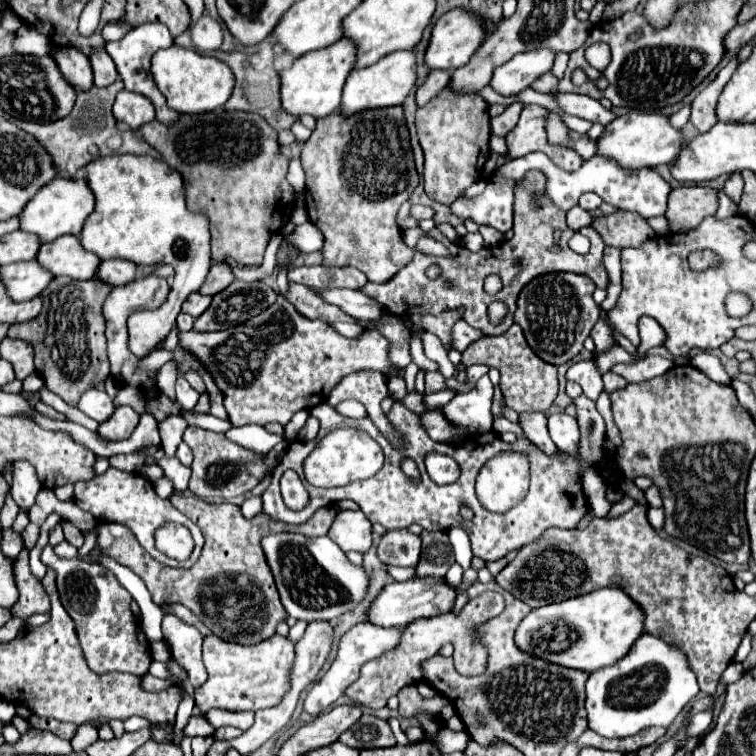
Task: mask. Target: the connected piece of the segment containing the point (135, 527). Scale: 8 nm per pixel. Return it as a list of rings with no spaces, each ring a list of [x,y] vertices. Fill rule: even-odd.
[[[109,468],[105,474],[101,476],[95,476],[93,480],[89,482],[77,482],[75,484],[75,504],[87,512],[91,512],[95,518],[101,518],[103,522],[119,522],[119,524],[125,524],[133,530],[133,534],[137,536],[139,544],[159,562],[167,564],[170,567],[183,566],[185,568],[190,568],[197,562],[203,545],[204,537],[201,534],[201,530],[191,522],[184,514],[179,512],[171,502],[169,498],[159,498],[153,490],[153,484],[139,476],[139,474],[127,474],[123,470],[117,470],[117,468]],[[163,522],[179,522],[185,527],[189,528],[193,540],[195,540],[195,546],[191,558],[188,558],[185,562],[179,562],[179,560],[173,560],[165,554],[161,554],[157,548],[155,548],[155,540],[153,540],[153,532],[163,524]]]

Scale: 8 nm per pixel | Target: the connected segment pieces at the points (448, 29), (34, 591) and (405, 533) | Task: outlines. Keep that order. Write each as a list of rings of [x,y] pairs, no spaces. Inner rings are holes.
[[[453,8],[451,12],[443,14],[435,26],[433,26],[433,34],[429,40],[429,48],[425,52],[425,62],[429,68],[439,68],[439,70],[455,70],[465,66],[471,56],[475,54],[475,50],[481,46],[481,42],[485,40],[485,22],[483,18],[479,18],[473,10],[467,8]]]
[[[23,550],[15,562],[15,580],[19,588],[19,602],[11,608],[11,614],[27,620],[37,612],[49,612],[49,596],[41,582],[29,570],[29,552]]]
[[[389,530],[377,546],[377,558],[391,566],[411,566],[419,562],[421,538],[409,530]]]

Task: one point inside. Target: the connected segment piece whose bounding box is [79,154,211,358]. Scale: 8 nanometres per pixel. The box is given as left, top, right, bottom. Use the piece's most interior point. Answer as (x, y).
(140, 215)

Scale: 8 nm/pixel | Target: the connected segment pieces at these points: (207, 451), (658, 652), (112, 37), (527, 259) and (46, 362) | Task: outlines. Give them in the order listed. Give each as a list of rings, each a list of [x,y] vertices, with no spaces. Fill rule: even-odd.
[[[189,426],[183,434],[183,440],[191,446],[195,460],[191,464],[193,476],[189,480],[189,490],[199,498],[237,498],[253,490],[283,458],[287,446],[277,444],[271,452],[259,456],[251,450],[239,448],[239,444],[225,438],[225,434],[217,433],[196,426]]]
[[[643,634],[643,638],[633,644],[625,658],[613,666],[591,672],[587,680],[585,702],[589,728],[603,738],[627,738],[649,726],[667,728],[687,706],[687,702],[699,692],[699,688],[691,688],[691,684],[697,684],[697,680],[687,664],[687,656],[661,638]],[[671,690],[675,696],[671,696]]]
[[[113,22],[103,27],[102,36],[106,42],[120,40],[131,29],[131,25],[126,22]]]
[[[527,172],[527,176],[515,186],[515,236],[499,246],[493,248],[483,248],[481,252],[469,252],[465,246],[461,244],[453,244],[449,242],[437,228],[433,228],[429,232],[429,236],[433,236],[435,240],[443,242],[451,256],[449,258],[439,258],[439,256],[429,256],[423,252],[415,252],[415,258],[411,260],[411,264],[407,264],[403,270],[399,270],[399,274],[395,278],[391,278],[387,284],[367,284],[363,288],[363,292],[371,298],[375,298],[379,304],[383,304],[389,312],[403,316],[407,308],[411,306],[419,306],[419,310],[423,310],[425,314],[441,314],[443,310],[451,310],[451,308],[465,308],[463,318],[467,320],[467,324],[471,324],[473,328],[481,330],[483,334],[503,334],[514,323],[514,312],[517,308],[516,302],[521,292],[521,288],[531,282],[533,278],[537,278],[539,274],[551,272],[551,270],[563,270],[563,272],[575,272],[575,274],[585,274],[589,276],[599,288],[607,288],[609,286],[609,276],[607,270],[603,266],[603,240],[601,236],[595,232],[595,228],[587,226],[579,230],[583,236],[587,236],[591,240],[591,250],[581,256],[575,254],[567,248],[567,240],[573,236],[573,230],[567,226],[565,222],[565,212],[561,208],[555,208],[555,204],[551,204],[551,200],[547,200],[545,194],[545,176],[543,172]],[[533,182],[539,192],[525,192],[525,184]],[[553,228],[561,228],[563,234],[559,240],[553,238]],[[515,260],[521,260],[521,264],[517,266]],[[437,264],[441,268],[441,276],[437,280],[429,280],[425,276],[425,270]],[[489,274],[497,274],[503,282],[501,292],[497,292],[495,296],[489,296],[483,290],[483,280]],[[491,302],[503,302],[507,306],[507,316],[503,318],[503,322],[499,326],[493,326],[489,322],[487,316],[487,306]]]
[[[57,276],[41,294],[41,314],[35,320],[13,324],[9,328],[11,338],[23,338],[33,344],[37,374],[45,380],[47,390],[59,394],[67,404],[75,404],[85,390],[97,386],[109,376],[101,308],[111,288],[111,284],[105,284],[99,278],[71,280],[67,276]]]

